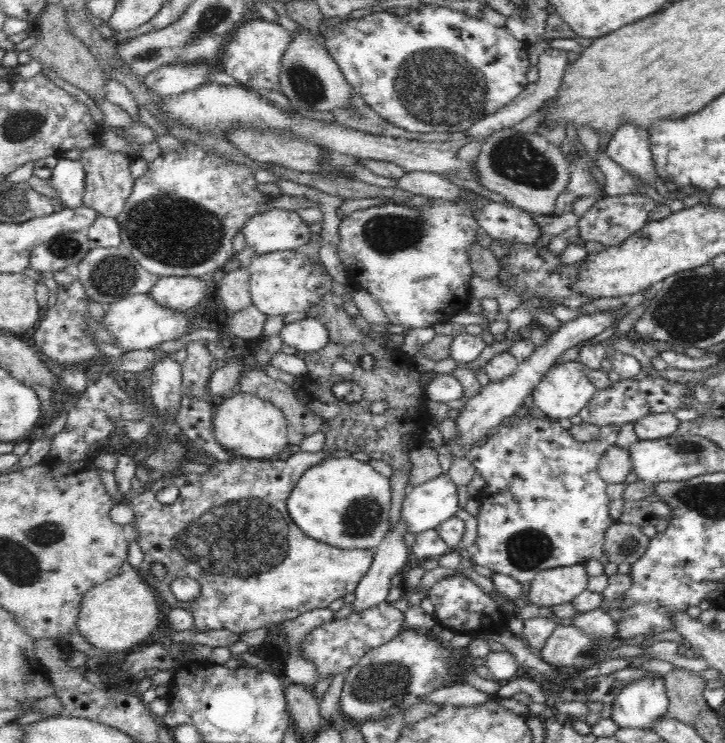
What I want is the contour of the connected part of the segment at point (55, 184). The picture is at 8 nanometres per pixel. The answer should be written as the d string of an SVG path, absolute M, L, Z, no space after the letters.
M60 154L48 183L56 190L56 197L62 201L64 207L76 209L83 206L86 174L79 161L67 159Z

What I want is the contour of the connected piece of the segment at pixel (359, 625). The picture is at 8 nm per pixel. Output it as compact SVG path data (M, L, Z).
M387 601L380 602L368 610L354 612L347 617L332 620L314 628L299 645L299 652L307 660L313 660L320 674L320 682L324 678L335 677L340 672L347 674L352 666L360 662L364 654L384 646L386 642L390 642L391 638L398 636L403 630L403 622L403 612L392 607Z

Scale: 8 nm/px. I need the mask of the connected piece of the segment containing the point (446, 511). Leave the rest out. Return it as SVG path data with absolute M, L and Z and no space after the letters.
M442 474L409 488L400 516L409 532L414 534L435 529L441 522L453 517L458 509L456 484L448 474Z

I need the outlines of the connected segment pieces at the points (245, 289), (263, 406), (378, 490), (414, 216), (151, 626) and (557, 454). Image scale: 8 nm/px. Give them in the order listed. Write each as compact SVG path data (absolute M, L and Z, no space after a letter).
M239 267L235 268L234 271L225 273L218 285L214 286L222 299L222 304L230 315L253 305L249 278L248 267Z
M233 391L215 403L213 429L216 441L230 455L247 459L272 459L289 446L287 422L280 407L256 395Z
M353 457L328 458L308 467L287 498L294 524L308 537L348 549L374 549L389 529L390 479Z
M467 190L467 198L469 200L464 203L464 201L452 201L444 199L429 199L429 203L422 207L409 207L406 205L396 205L396 204L384 204L381 206L374 206L368 208L367 210L356 210L352 212L347 218L342 219L342 224L340 224L340 230L338 230L338 237L340 237L340 248L338 248L337 255L339 256L340 262L352 270L354 274L354 282L357 282L364 290L367 290L372 297L380 303L382 311L386 313L388 321L390 324L398 324L398 326L403 326L406 329L411 328L428 328L432 327L436 322L448 322L451 321L451 318L455 315L458 315L460 312L467 310L467 305L471 294L469 293L468 282L471 276L474 275L474 264L469 262L468 250L472 244L478 244L476 242L476 237L478 233L484 233L480 229L480 225L476 220L476 215L473 215L472 211L472 198L485 198L480 195L477 195L469 190Z
M126 560L118 576L93 586L84 594L76 621L77 632L98 651L127 652L134 645L148 638L164 620L157 598L158 594L154 588Z
M527 414L522 418L512 416L514 425L508 432L491 431L480 446L475 446L466 456L478 475L486 481L478 492L480 504L477 515L477 537L473 545L458 549L461 556L474 565L490 568L494 573L513 576L521 585L531 581L540 571L556 567L586 564L592 558L601 563L608 562L604 554L603 540L606 529L613 523L606 495L607 482L598 472L602 454L614 446L620 430L618 424L601 427L600 434L590 442L579 442L568 429L562 428L558 420L533 418Z

